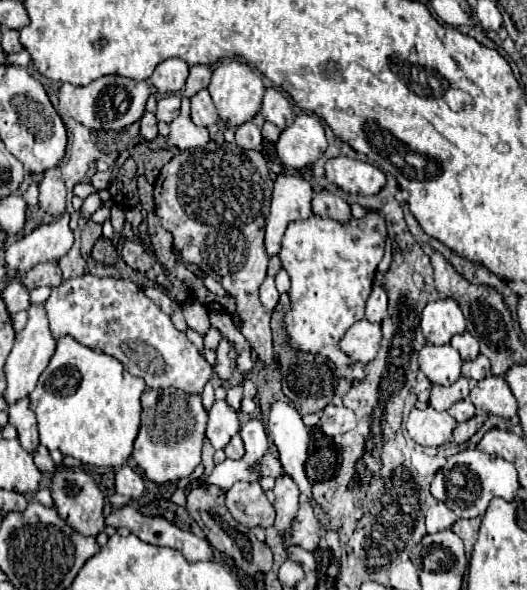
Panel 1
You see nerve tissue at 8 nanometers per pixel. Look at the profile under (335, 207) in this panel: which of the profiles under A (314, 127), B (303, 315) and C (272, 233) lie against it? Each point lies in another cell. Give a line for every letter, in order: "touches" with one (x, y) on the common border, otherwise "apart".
A: apart
B: touches (332, 218)
C: touches (311, 202)

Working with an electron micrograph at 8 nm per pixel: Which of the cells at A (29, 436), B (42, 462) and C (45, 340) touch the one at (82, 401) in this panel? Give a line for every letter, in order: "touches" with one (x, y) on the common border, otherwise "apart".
A: touches (36, 419)
B: touches (45, 446)
C: touches (45, 368)

